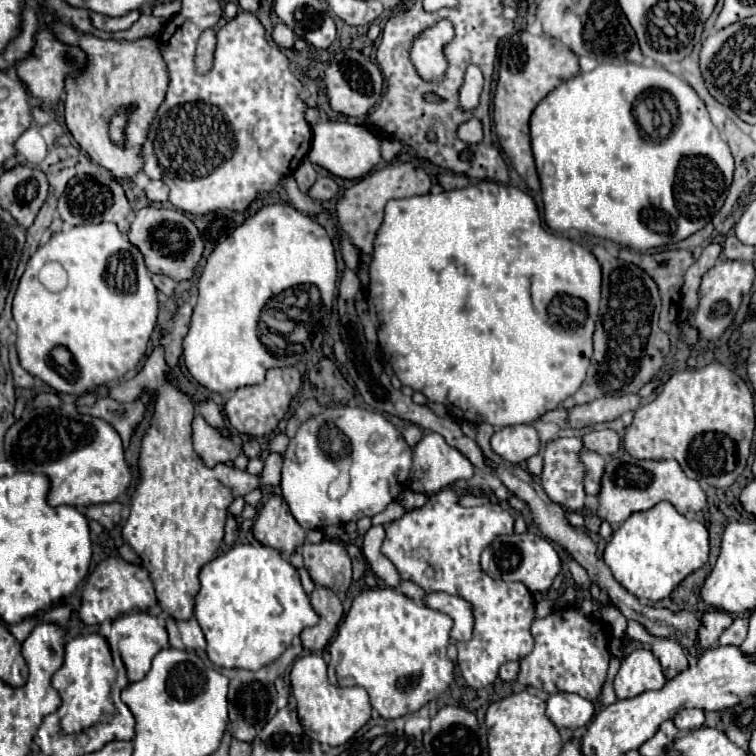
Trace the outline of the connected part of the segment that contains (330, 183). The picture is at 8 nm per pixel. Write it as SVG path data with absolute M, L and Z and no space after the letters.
M319 176L317 182L315 182L315 184L311 186L311 190L309 190L309 196L311 196L313 200L319 200L319 202L329 202L331 198L337 196L337 192L339 192L339 186L335 184L333 178L329 178L329 176Z

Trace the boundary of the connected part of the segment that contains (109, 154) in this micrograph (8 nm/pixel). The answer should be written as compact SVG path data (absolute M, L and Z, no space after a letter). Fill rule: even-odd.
M53 14L43 16L45 24L53 28L51 32L63 44L77 44L87 54L87 64L77 78L65 78L65 120L67 128L79 146L95 160L105 166L117 178L135 176L141 166L141 146L147 138L149 126L159 104L165 98L169 86L169 74L161 56L159 42L153 36L129 40L101 40L93 34L83 34L73 26L59 22ZM127 104L137 104L137 110L129 116L127 124L127 144L115 146L107 134L107 118Z

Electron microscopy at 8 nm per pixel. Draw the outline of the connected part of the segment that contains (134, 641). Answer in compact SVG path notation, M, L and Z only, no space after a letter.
M147 612L121 616L113 622L113 628L121 636L119 652L127 668L127 678L129 682L137 682L149 672L153 656L169 646L167 630Z

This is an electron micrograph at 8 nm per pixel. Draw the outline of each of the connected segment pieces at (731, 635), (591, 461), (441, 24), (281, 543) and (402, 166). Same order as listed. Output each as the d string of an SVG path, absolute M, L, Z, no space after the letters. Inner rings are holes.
M735 618L735 622L721 634L721 646L739 646L747 636L747 618Z
M581 450L579 458L581 458L581 464L585 468L585 478L583 478L585 494L597 496L599 480L603 476L603 468L605 468L605 460L603 460L601 454L595 454L595 452L589 452L589 450Z
M445 18L415 34L411 44L411 62L425 82L439 82L447 72L447 58L443 48L454 36L453 24Z
M271 496L257 514L253 536L285 556L291 556L305 542L305 530L291 516L289 506L281 496Z
M395 160L395 162L387 164L385 168L375 170L371 174L367 174L365 178L361 178L357 184L353 184L351 188L347 188L345 194L337 200L335 212L337 212L339 226L349 236L351 244L359 252L359 264L357 264L355 274L359 276L363 290L367 290L367 286L369 286L367 284L369 282L369 274L367 274L369 270L367 268L369 268L369 260L371 260L371 252L373 252L373 238L375 238L377 228L383 222L383 208L385 208L387 200L429 194L429 188L431 188L431 180L429 180L429 176L423 170L411 166L409 162Z

